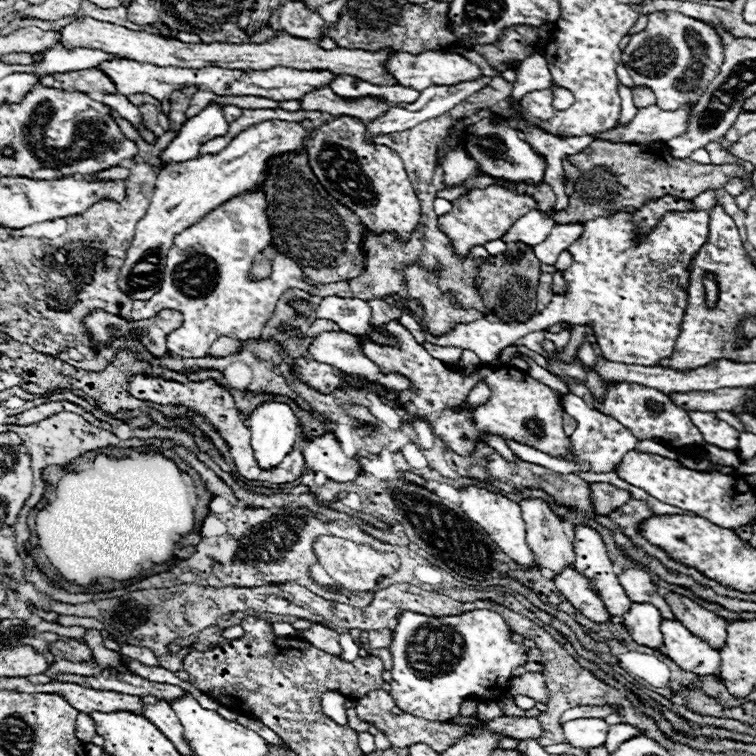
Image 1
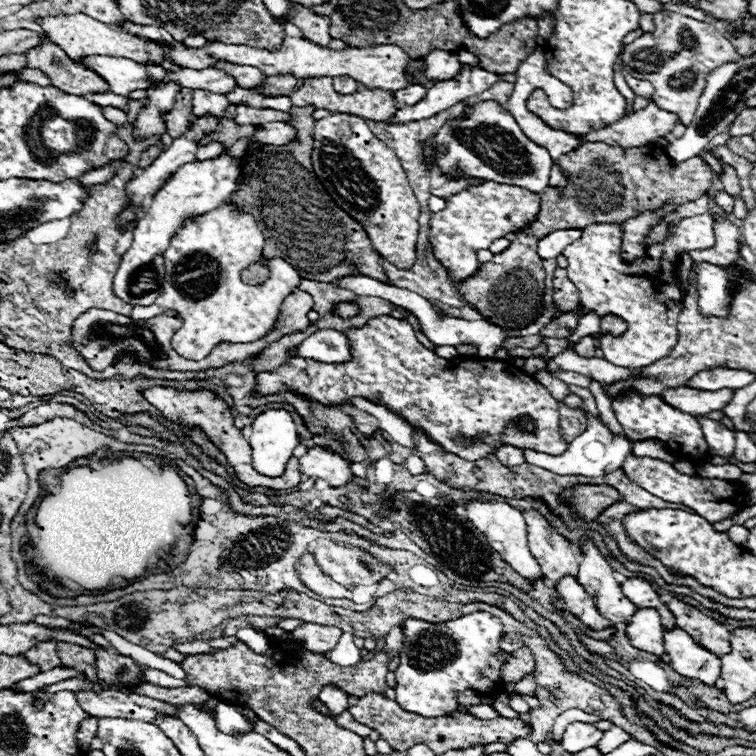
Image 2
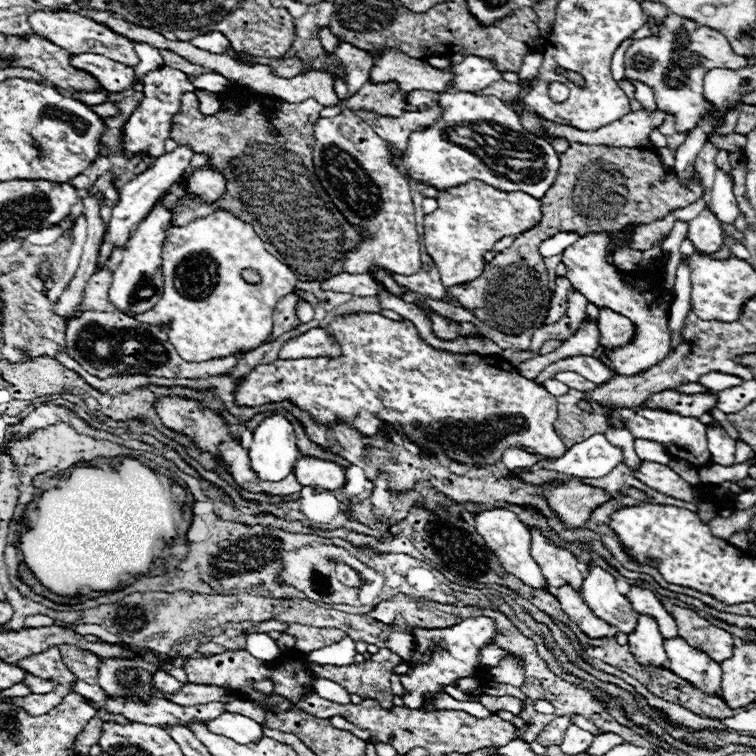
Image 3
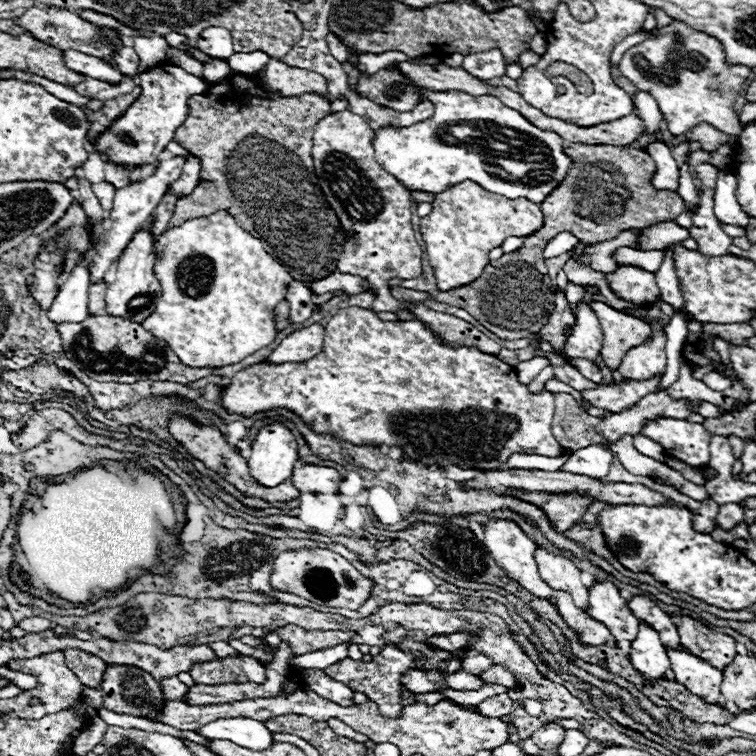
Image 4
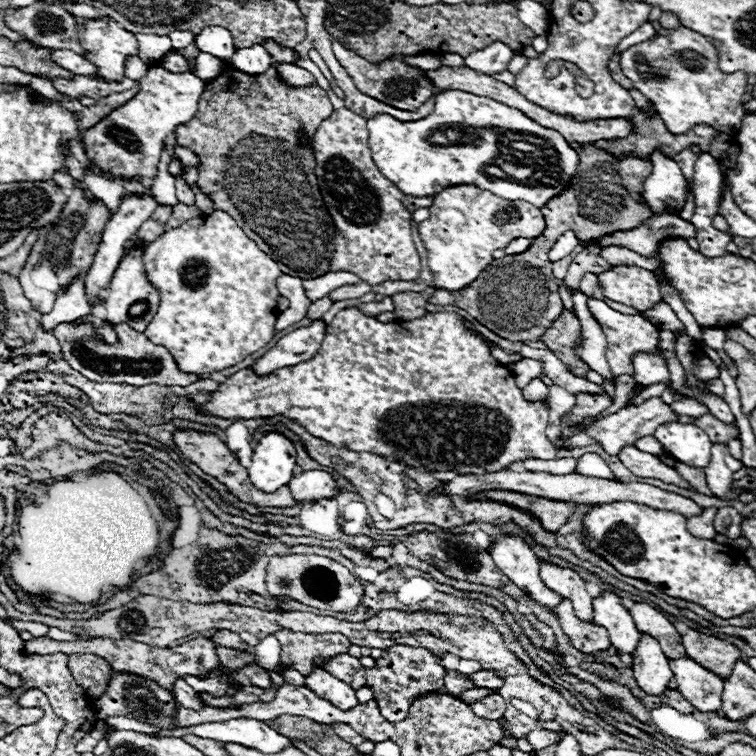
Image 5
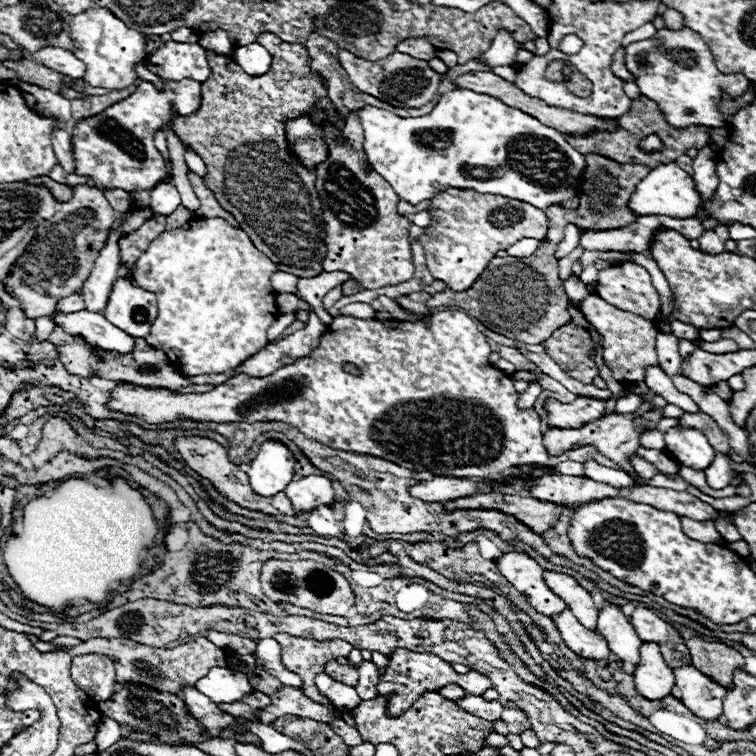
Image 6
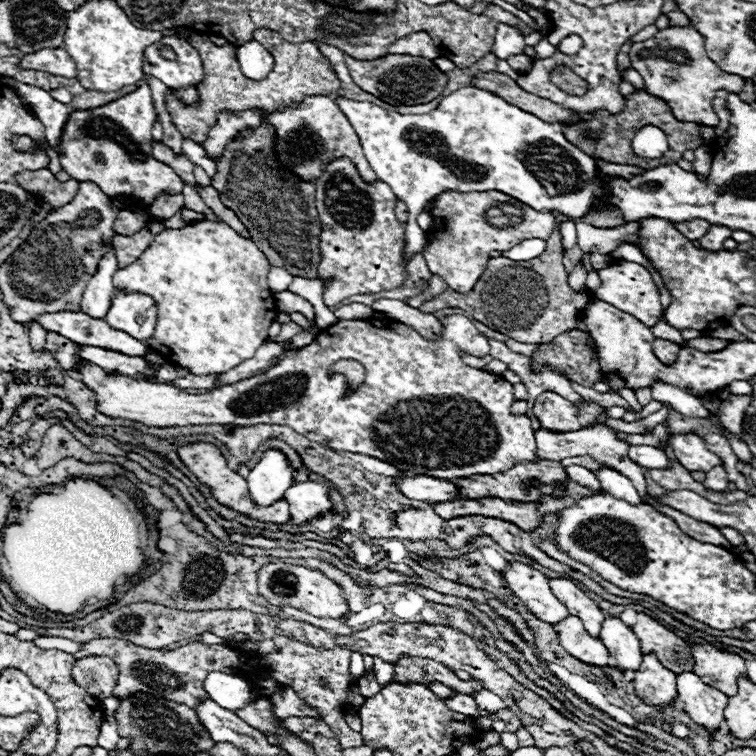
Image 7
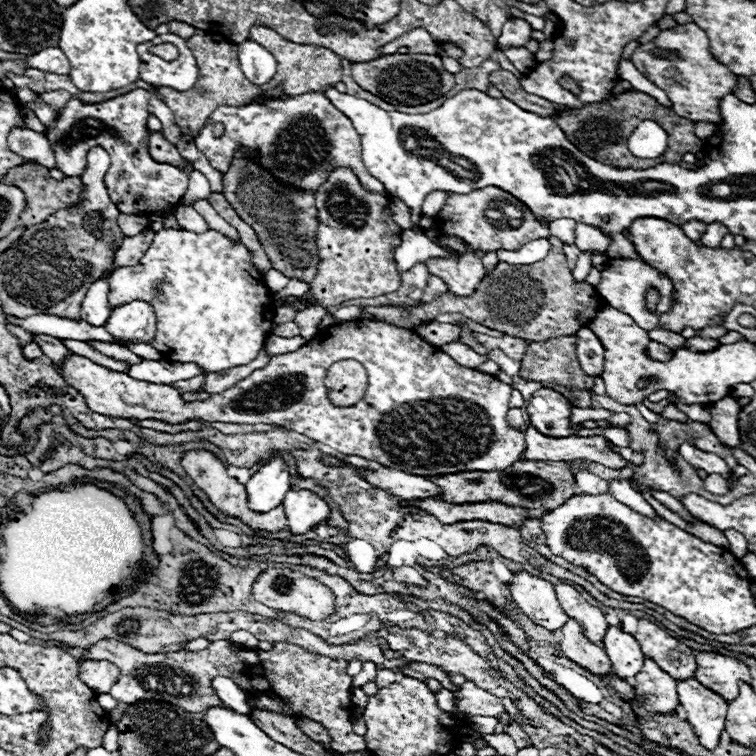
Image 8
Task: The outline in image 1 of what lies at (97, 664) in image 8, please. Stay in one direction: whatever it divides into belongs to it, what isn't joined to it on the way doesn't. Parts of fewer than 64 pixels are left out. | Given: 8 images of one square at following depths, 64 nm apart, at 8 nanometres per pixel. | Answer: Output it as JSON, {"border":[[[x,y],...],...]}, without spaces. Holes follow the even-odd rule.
{"border":[[[74,638],[56,640],[48,648],[56,658],[66,658],[66,660],[72,660],[72,662],[82,662],[82,660],[92,658],[92,650],[86,644],[74,640]]]}

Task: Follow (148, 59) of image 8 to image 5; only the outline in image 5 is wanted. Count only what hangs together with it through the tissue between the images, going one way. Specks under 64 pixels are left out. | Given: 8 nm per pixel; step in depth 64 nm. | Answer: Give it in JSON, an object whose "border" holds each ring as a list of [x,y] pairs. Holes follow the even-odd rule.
{"border":[[[170,50],[168,54],[164,54],[164,56],[158,60],[158,64],[160,64],[162,68],[170,70],[170,72],[190,72],[190,70],[188,70],[188,62],[186,62],[180,54],[176,54],[176,50]],[[200,52],[198,58],[196,58],[196,70],[194,70],[194,74],[196,74],[198,78],[202,78],[204,82],[210,82],[210,80],[214,80],[224,68],[226,68],[226,62],[224,62],[224,60],[220,60],[220,58],[212,56],[212,54]]]}

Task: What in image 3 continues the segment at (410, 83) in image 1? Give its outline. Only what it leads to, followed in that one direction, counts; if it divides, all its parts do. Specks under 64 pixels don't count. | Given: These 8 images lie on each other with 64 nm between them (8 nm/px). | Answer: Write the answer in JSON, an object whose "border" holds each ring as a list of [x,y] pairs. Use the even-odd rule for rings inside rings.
{"border":[[[430,54],[430,56],[426,58],[426,62],[428,62],[432,68],[438,68],[438,70],[448,70],[448,68],[452,68],[450,56],[444,56],[444,54]]]}

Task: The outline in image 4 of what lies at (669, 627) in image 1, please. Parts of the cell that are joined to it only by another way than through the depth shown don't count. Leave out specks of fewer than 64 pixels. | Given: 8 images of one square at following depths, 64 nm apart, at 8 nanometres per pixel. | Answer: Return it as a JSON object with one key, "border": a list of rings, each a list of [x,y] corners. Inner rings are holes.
{"border":[[[684,646],[668,650],[670,668],[674,678],[688,686],[688,690],[706,702],[718,702],[720,684],[722,684],[722,670],[714,668],[706,660],[690,654]]]}

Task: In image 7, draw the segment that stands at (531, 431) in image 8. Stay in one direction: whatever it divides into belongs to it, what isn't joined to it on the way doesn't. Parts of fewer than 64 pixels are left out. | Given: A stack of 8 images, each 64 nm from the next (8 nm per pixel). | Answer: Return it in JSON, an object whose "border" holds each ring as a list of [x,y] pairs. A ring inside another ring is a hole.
{"border":[[[592,424],[574,432],[550,432],[550,430],[536,430],[536,444],[538,444],[538,456],[544,460],[562,460],[566,456],[580,456],[580,454],[590,454],[592,458],[596,458],[598,462],[604,462],[606,466],[620,470],[624,476],[632,478],[636,490],[640,494],[646,494],[646,480],[642,474],[642,468],[638,464],[634,464],[628,458],[628,448],[630,444],[626,444],[624,440],[620,440],[616,436],[618,430],[606,426],[606,424]],[[648,500],[648,502],[654,504],[654,506],[658,506],[658,510],[664,510],[664,514],[676,518],[678,526],[680,526],[688,536],[692,536],[692,538],[696,538],[696,540],[702,540],[702,542],[712,542],[712,544],[720,544],[720,546],[724,546],[724,548],[730,548],[728,540],[720,534],[720,530],[718,530],[716,526],[706,524],[706,522],[698,522],[698,520],[694,520],[694,518],[682,514],[682,512],[676,512],[676,510],[668,508],[668,506],[660,506],[660,504],[656,504],[654,500]]]}

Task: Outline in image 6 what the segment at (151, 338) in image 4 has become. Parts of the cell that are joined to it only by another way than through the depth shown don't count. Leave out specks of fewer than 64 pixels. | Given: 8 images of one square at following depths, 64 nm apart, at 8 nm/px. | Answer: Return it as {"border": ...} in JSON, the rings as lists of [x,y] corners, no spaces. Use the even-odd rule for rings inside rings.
{"border":[[[54,328],[54,332],[50,334],[50,342],[54,342],[66,370],[72,370],[72,374],[80,374],[84,378],[106,378],[112,382],[130,382],[136,386],[160,386],[160,388],[170,388],[170,390],[192,384],[188,376],[180,374],[172,366],[164,350],[156,350],[144,338],[134,338],[134,350],[130,354],[120,354],[116,350],[90,346],[80,336],[70,336],[62,328]]]}

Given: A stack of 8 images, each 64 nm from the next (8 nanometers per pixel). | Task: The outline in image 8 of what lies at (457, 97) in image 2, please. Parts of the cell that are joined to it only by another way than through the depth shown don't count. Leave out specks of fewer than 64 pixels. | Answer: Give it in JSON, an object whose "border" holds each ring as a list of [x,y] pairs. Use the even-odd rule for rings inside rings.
{"border":[[[512,20],[512,22],[506,22],[502,26],[502,32],[498,36],[498,50],[506,50],[506,48],[520,48],[520,46],[526,46],[526,42],[530,40],[530,24],[524,22],[524,20]]]}

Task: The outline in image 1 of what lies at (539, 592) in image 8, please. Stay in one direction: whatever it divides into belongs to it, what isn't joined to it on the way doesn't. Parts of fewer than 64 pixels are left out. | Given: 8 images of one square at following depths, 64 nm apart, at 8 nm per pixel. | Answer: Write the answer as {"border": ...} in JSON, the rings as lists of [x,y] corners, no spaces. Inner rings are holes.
{"border":[[[466,484],[460,490],[460,502],[462,502],[462,510],[468,514],[468,518],[480,522],[480,526],[484,526],[484,530],[488,530],[488,534],[492,534],[492,540],[520,566],[530,566],[536,564],[530,546],[526,544],[526,530],[524,530],[524,520],[520,514],[520,506],[506,498],[500,492],[492,492],[488,488],[482,488],[480,484]]]}

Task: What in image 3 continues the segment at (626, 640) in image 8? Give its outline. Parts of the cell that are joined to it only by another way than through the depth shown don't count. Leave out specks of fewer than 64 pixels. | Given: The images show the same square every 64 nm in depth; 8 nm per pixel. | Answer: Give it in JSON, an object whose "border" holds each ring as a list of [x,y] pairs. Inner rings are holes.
{"border":[[[590,564],[588,576],[582,582],[582,596],[598,618],[610,622],[622,634],[630,634],[636,626],[638,612],[632,608],[626,596],[616,590],[616,580],[604,568]]]}

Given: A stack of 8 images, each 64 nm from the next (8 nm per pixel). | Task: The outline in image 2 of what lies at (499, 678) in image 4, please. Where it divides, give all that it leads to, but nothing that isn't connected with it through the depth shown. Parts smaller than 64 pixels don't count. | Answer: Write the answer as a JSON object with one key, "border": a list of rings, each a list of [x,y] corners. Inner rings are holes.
{"border":[[[520,648],[516,650],[514,658],[508,660],[508,666],[504,666],[504,682],[518,682],[524,678],[524,674],[534,672],[536,664],[532,658],[532,652],[528,648]]]}

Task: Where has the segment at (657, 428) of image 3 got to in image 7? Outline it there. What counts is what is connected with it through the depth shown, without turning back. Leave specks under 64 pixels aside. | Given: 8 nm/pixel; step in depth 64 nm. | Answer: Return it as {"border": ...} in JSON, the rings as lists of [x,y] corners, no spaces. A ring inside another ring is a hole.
{"border":[[[670,434],[668,446],[674,450],[678,462],[686,470],[708,472],[712,466],[722,464],[722,460],[714,452],[710,452],[704,440],[696,434]]]}

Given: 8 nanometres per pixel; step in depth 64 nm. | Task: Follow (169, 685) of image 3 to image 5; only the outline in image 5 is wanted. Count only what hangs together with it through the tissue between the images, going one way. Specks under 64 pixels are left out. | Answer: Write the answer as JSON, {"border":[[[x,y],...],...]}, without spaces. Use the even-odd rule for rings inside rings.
{"border":[[[176,680],[174,682],[174,688],[172,688],[172,696],[174,700],[180,704],[180,706],[188,706],[192,710],[198,710],[200,706],[204,706],[196,694],[196,690],[192,686],[188,686],[184,680]]]}

